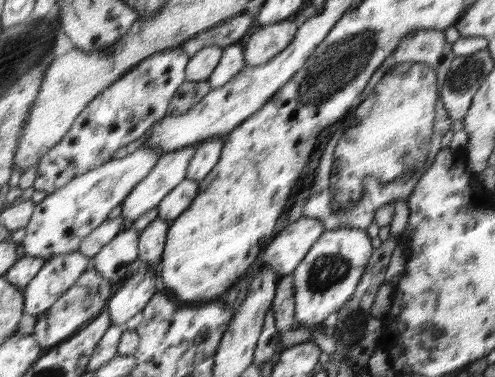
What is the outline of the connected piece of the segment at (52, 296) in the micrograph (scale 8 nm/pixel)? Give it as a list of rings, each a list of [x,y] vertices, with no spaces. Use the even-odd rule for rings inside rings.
[[[80,250],[75,253],[64,254],[64,256],[46,261],[40,274],[33,279],[33,282],[26,286],[26,312],[31,316],[39,317],[47,312],[92,266],[92,258],[83,254]]]

